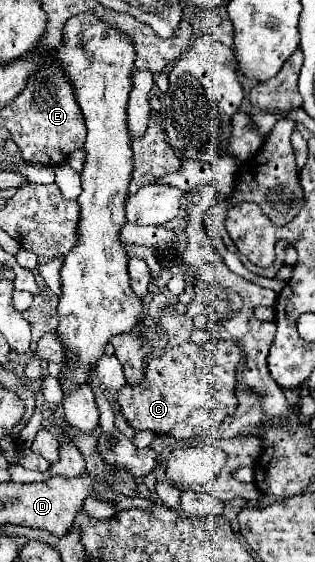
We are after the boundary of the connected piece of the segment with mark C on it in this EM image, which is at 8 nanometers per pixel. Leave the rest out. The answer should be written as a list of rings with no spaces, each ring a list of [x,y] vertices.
[[[212,339],[204,345],[192,341],[170,347],[158,357],[150,357],[140,385],[124,385],[116,401],[128,423],[138,431],[152,431],[174,439],[190,439],[220,429],[226,417],[238,409],[236,371],[242,349],[234,339]]]

